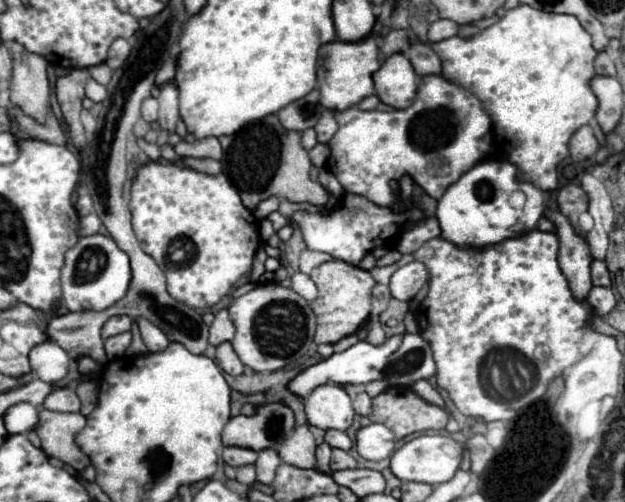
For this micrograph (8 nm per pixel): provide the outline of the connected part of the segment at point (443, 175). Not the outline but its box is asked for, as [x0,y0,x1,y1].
[326,75,492,205]

